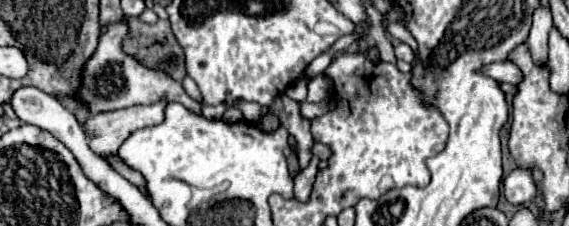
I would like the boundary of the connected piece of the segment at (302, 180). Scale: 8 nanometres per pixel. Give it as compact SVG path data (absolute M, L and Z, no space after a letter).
M313 156L309 165L294 178L294 196L299 201L307 202L310 198L315 177L319 170L319 162L320 159Z

